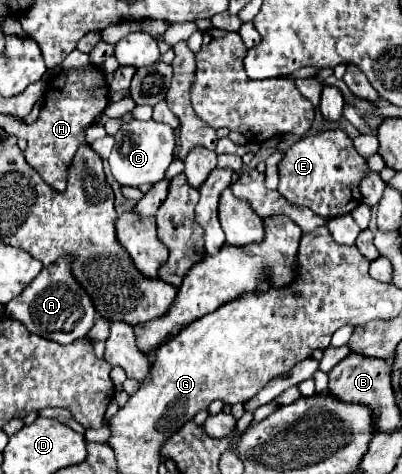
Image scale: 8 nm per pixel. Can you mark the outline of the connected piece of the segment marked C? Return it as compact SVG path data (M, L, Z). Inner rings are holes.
M133 119L129 123L123 123L123 127L115 133L115 147L109 155L109 167L113 177L117 179L117 183L121 185L129 185L129 187L139 187L143 183L157 183L165 177L167 167L173 161L175 155L175 129L147 119L147 121L139 121Z

